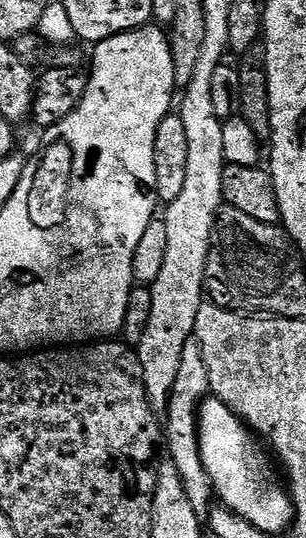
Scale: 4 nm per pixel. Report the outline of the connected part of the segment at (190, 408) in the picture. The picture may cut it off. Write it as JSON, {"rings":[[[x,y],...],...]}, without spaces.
{"rings":[[[194,338],[187,342],[187,346],[183,346],[183,362],[179,362],[179,378],[175,378],[173,393],[169,395],[167,444],[169,440],[168,459],[175,466],[175,470],[179,470],[183,490],[187,490],[187,498],[191,502],[195,514],[202,518],[208,517],[211,501],[215,496],[213,483],[209,477],[209,469],[206,468],[205,459],[201,456],[201,443],[197,437],[197,417],[201,401],[209,395],[207,362],[203,362],[203,350]]]}

